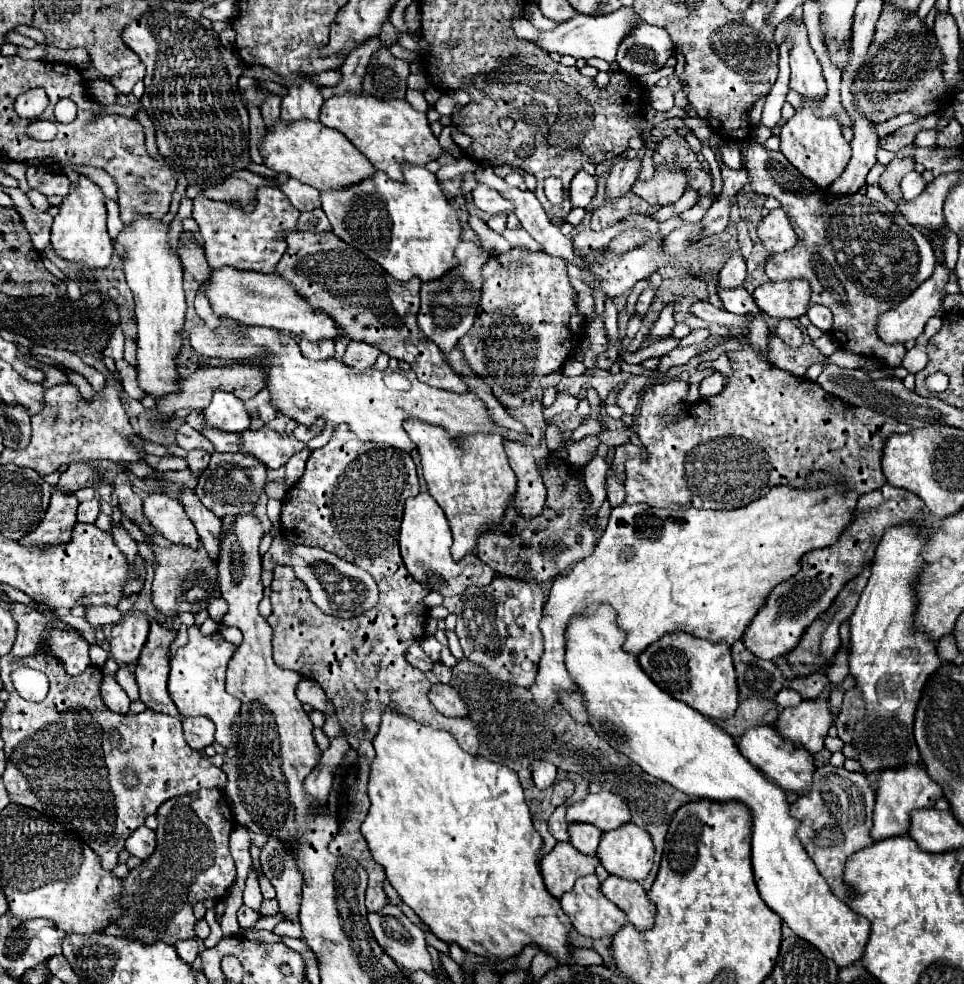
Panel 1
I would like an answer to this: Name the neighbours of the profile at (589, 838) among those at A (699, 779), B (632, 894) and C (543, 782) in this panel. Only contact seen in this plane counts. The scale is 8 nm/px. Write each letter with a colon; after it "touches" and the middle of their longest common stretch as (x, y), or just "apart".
A: apart
B: apart
C: apart

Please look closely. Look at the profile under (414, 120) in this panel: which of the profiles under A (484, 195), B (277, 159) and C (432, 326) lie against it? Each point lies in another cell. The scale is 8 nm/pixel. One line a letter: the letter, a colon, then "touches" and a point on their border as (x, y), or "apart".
A: apart
B: touches (349, 141)
C: apart

